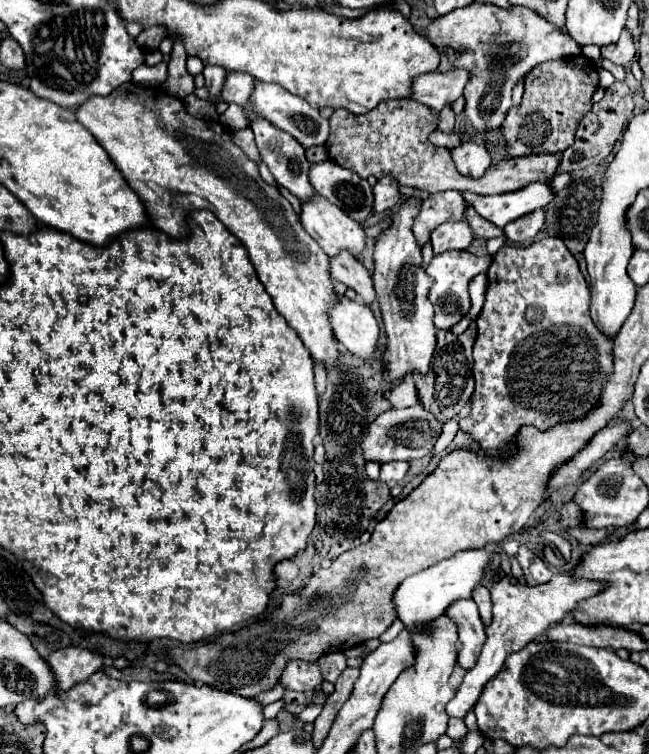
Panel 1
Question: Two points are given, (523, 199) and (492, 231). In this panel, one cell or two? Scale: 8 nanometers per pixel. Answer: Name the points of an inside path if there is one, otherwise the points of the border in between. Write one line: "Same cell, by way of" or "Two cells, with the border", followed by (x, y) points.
Two cells, with the border (469, 205), (473, 206), (473, 211), (476, 211), (477, 215), (482, 216), (482, 218), (488, 220), (489, 223), (495, 224), (498, 228), (504, 229)

